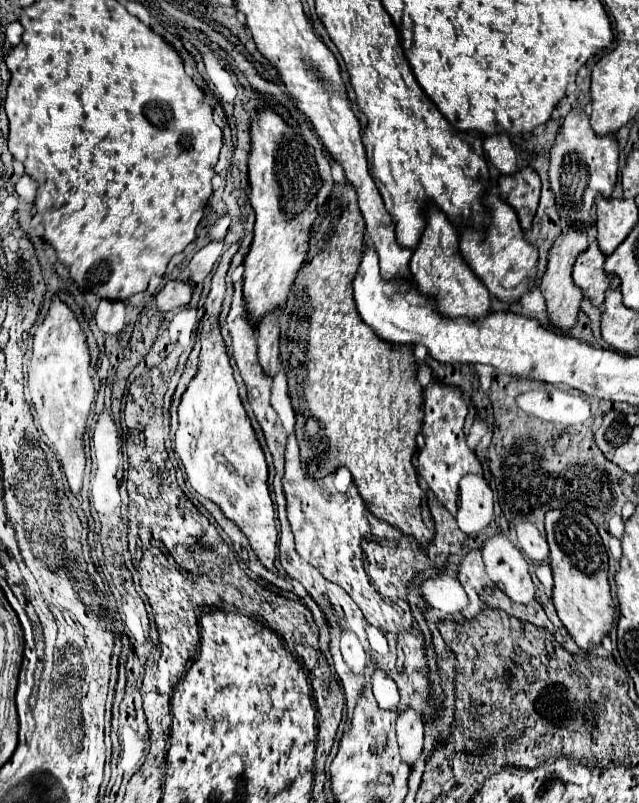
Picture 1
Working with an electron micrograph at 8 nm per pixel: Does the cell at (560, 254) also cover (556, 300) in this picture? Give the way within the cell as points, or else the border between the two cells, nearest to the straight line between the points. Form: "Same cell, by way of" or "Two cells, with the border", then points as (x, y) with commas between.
Same cell, by way of (561, 277)

